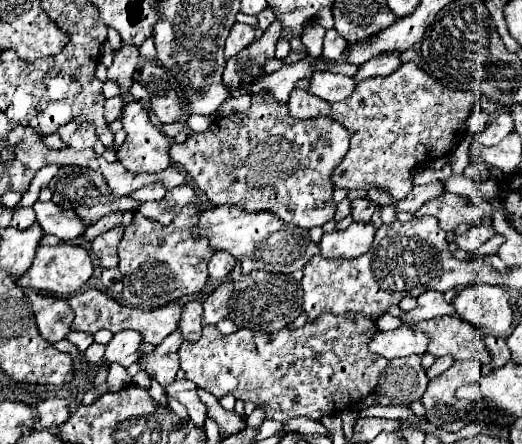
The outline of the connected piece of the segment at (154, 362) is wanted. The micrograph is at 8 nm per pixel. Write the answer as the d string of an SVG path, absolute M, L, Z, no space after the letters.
M174 331L168 335L152 355L142 355L142 367L148 375L152 375L160 385L170 385L176 379L176 373L180 369L178 349L184 343L184 337L180 331Z

